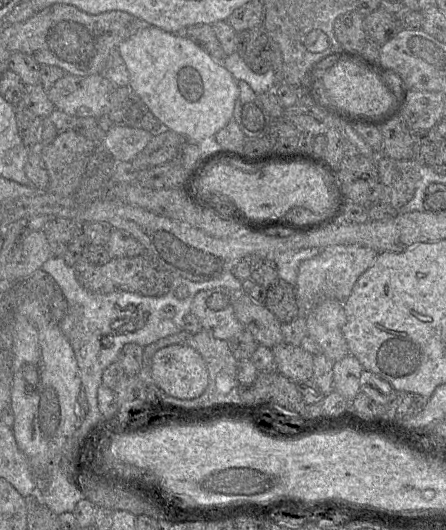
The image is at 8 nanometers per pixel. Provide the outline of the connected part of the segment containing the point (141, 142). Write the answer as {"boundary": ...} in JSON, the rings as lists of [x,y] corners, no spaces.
{"boundary":[[[113,125],[102,141],[116,161],[133,160],[149,143],[153,134],[139,128]]]}

